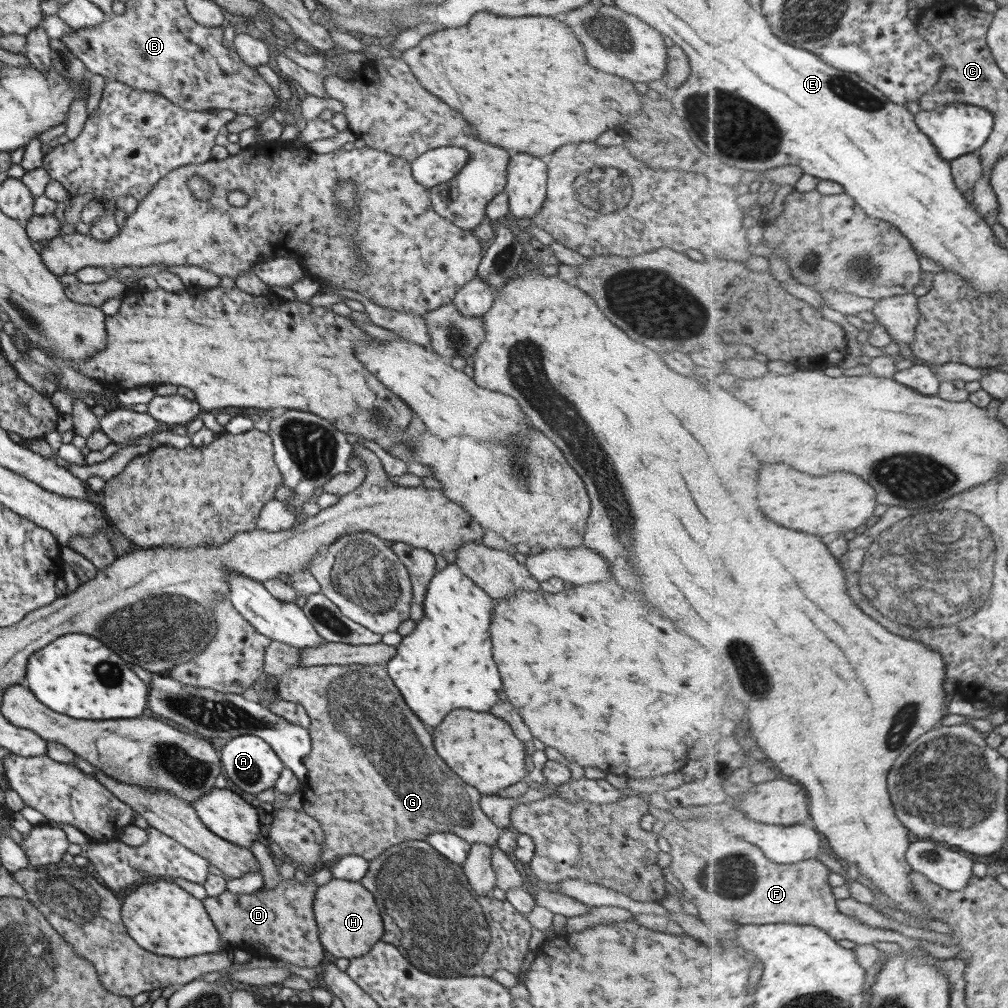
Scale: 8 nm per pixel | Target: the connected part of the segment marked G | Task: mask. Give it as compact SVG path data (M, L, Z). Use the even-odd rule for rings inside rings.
M273 640L266 646L264 652L264 672L276 678L277 688L275 693L278 698L299 703L309 717L308 735L310 736L310 751L304 759L304 764L308 771L307 778L305 778L302 790L300 791L300 799L302 804L301 810L305 811L311 818L314 818L318 822L317 824L319 824L321 831L323 831L325 841L320 852L321 862L329 864L331 861L349 854L355 854L370 861L379 856L379 853L383 852L385 848L403 841L425 840L429 833L450 833L468 842L470 845L473 843L483 843L491 846L496 842L500 830L480 810L478 805L480 794L477 792L477 789L465 784L448 766L443 764L443 759L433 752L431 736L425 732L425 728L421 726L417 716L405 706L397 688L395 688L392 680L387 676L383 664L372 664L371 666L368 664L301 666L298 665L299 655L300 652L297 648ZM377 832L379 834L389 832L389 836L401 836L401 838L369 838L369 836L375 836ZM359 838L365 838L365 840L369 838L367 842L371 842L371 850L365 850L359 844Z

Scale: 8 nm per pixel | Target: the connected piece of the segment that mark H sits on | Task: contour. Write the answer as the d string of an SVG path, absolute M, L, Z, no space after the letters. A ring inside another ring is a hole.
M330 879L316 888L312 900L312 911L321 946L337 958L359 958L383 934L382 916L373 895L359 882Z

